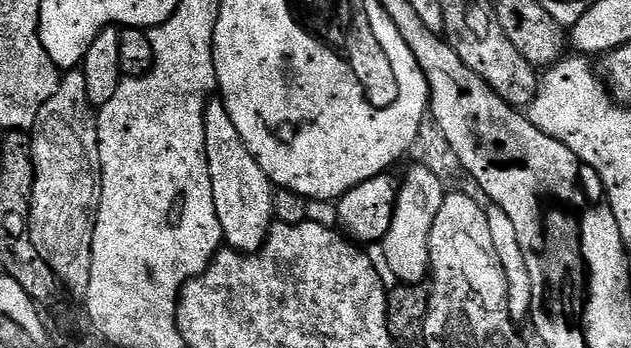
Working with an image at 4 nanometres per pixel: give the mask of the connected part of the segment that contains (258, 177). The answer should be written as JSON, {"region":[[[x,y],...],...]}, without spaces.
{"region":[[[208,99],[205,118],[205,154],[209,162],[209,182],[213,182],[213,206],[217,206],[217,218],[221,218],[221,230],[226,247],[234,248],[237,252],[258,252],[267,240],[271,231],[273,217],[273,185],[270,178],[257,166],[257,158],[249,154],[249,146],[241,142],[241,134],[237,134],[237,126],[233,126],[233,118],[229,118],[229,110],[223,105],[222,99]]]}

